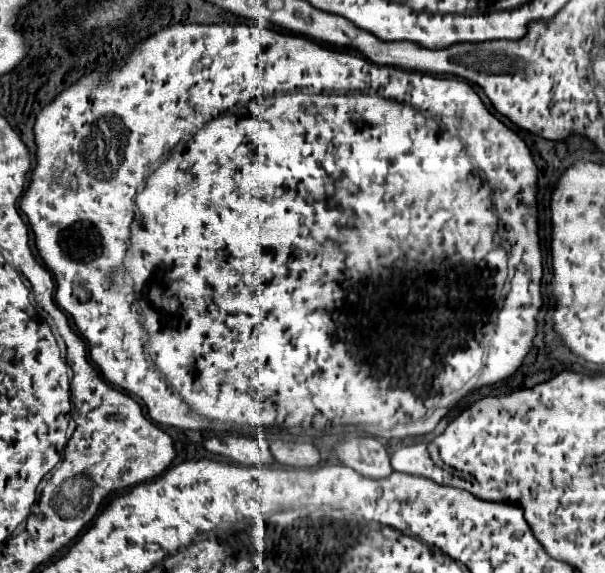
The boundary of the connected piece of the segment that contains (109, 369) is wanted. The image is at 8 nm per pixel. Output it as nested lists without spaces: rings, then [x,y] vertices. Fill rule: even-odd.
[[[174,24],[174,26],[168,26],[168,28],[164,28],[164,30],[160,30],[160,32],[156,32],[156,34],[152,34],[152,36],[150,36],[150,38],[146,38],[146,40],[144,40],[144,42],[140,42],[140,44],[138,44],[138,48],[136,48],[136,50],[134,50],[134,54],[132,54],[132,56],[130,56],[130,58],[128,58],[128,60],[126,60],[126,62],[122,62],[122,66],[120,66],[120,68],[118,68],[118,70],[114,70],[114,72],[92,72],[92,74],[88,74],[88,76],[84,76],[84,78],[80,78],[80,80],[78,80],[78,82],[76,82],[76,84],[74,84],[74,86],[70,86],[70,88],[68,88],[68,90],[64,90],[64,92],[62,92],[62,94],[60,94],[60,96],[58,96],[58,98],[56,98],[56,100],[54,100],[54,102],[52,102],[52,104],[48,104],[48,106],[44,106],[44,108],[42,108],[42,110],[40,110],[40,112],[38,112],[38,116],[36,116],[36,124],[34,124],[34,134],[36,134],[36,146],[38,146],[38,150],[36,150],[36,168],[34,168],[34,174],[32,174],[32,182],[30,182],[30,186],[28,186],[28,190],[26,190],[26,192],[24,192],[24,194],[22,194],[22,198],[20,198],[20,208],[22,208],[22,210],[24,210],[24,214],[26,214],[26,216],[28,216],[28,222],[30,222],[30,224],[32,224],[32,230],[34,230],[34,242],[36,242],[36,248],[38,248],[38,252],[40,252],[40,256],[42,256],[42,260],[44,260],[44,264],[46,264],[46,266],[48,266],[48,268],[50,268],[50,272],[52,272],[52,274],[54,274],[54,278],[56,278],[56,296],[54,296],[54,298],[56,298],[56,302],[58,302],[58,306],[60,306],[60,308],[62,308],[62,310],[64,310],[64,312],[66,312],[66,314],[70,314],[70,316],[72,316],[72,320],[74,320],[74,324],[76,324],[76,328],[78,328],[78,332],[80,332],[80,334],[82,334],[82,338],[84,338],[84,340],[86,340],[86,342],[88,342],[88,346],[90,346],[90,358],[92,358],[92,360],[94,360],[94,362],[96,362],[96,364],[98,364],[98,368],[100,368],[100,370],[102,370],[102,374],[104,374],[104,378],[106,378],[106,380],[108,380],[108,382],[110,382],[110,384],[114,384],[114,386],[118,386],[118,388],[122,388],[122,390],[126,390],[126,392],[130,392],[130,394],[136,394],[136,396],[138,396],[138,398],[142,398],[142,400],[144,400],[144,402],[146,402],[146,404],[148,404],[148,416],[150,416],[150,418],[152,418],[152,420],[154,420],[154,422],[155,422],[155,423],[156,423],[156,424],[159,424],[159,425],[161,425],[161,424],[162,424],[162,425],[165,425],[165,426],[172,426],[172,427],[177,427],[177,428],[182,428],[182,429],[186,429],[186,430],[197,430],[197,431],[204,431],[204,430],[207,430],[207,431],[213,431],[213,432],[216,432],[216,433],[215,433],[215,434],[218,434],[218,435],[219,435],[219,434],[235,434],[235,433],[237,433],[237,434],[240,434],[240,435],[244,435],[244,436],[250,436],[250,437],[253,437],[253,436],[254,436],[254,431],[255,431],[255,430],[265,430],[265,431],[266,431],[266,430],[268,430],[268,429],[270,429],[270,428],[273,428],[273,427],[275,427],[275,426],[284,426],[284,428],[290,428],[290,430],[292,430],[292,428],[306,428],[306,426],[314,426],[314,428],[326,428],[326,426],[332,426],[332,424],[362,424],[362,429],[361,429],[361,430],[359,430],[359,432],[357,432],[357,434],[356,434],[356,435],[355,435],[355,436],[354,436],[354,437],[353,437],[353,438],[358,438],[358,440],[360,440],[360,436],[372,436],[372,438],[376,438],[376,440],[378,440],[378,441],[379,441],[379,440],[381,440],[381,441],[382,441],[382,444],[383,444],[383,445],[384,445],[384,448],[386,448],[386,450],[388,450],[388,456],[390,456],[390,466],[392,466],[392,454],[394,454],[394,452],[396,452],[396,450],[398,450],[398,448],[402,448],[402,446],[408,446],[408,444],[412,444],[412,443],[413,443],[413,442],[414,442],[414,441],[415,441],[415,440],[417,440],[417,439],[418,439],[418,438],[421,438],[421,437],[422,437],[422,436],[424,436],[424,435],[426,435],[426,434],[428,434],[428,433],[430,433],[430,432],[432,432],[432,431],[433,431],[433,430],[434,430],[434,429],[435,429],[435,427],[436,427],[436,426],[437,426],[437,424],[438,424],[438,423],[439,423],[439,422],[440,422],[440,421],[441,421],[441,419],[442,419],[442,418],[444,418],[444,417],[445,417],[445,416],[446,416],[446,415],[447,415],[447,414],[448,414],[448,413],[449,413],[449,412],[450,412],[450,411],[451,411],[451,410],[452,410],[452,408],[454,408],[454,407],[455,407],[455,406],[456,406],[456,405],[457,405],[457,404],[458,404],[458,402],[459,402],[459,401],[460,401],[460,400],[461,400],[461,399],[462,399],[462,398],[464,398],[464,397],[465,397],[465,396],[467,396],[467,395],[468,395],[468,394],[469,394],[469,393],[471,393],[471,392],[472,392],[472,391],[474,391],[474,390],[477,390],[477,389],[480,389],[480,388],[482,388],[482,387],[485,387],[485,386],[491,386],[491,385],[493,385],[493,384],[495,384],[495,383],[497,383],[497,382],[499,382],[499,381],[502,381],[502,380],[505,380],[505,379],[506,379],[506,378],[508,378],[508,376],[511,376],[511,375],[512,375],[512,374],[514,374],[514,372],[516,372],[516,370],[518,370],[518,368],[519,368],[519,367],[520,367],[520,364],[522,364],[522,360],[524,360],[524,356],[526,356],[526,354],[528,354],[528,350],[530,350],[530,346],[532,346],[532,340],[534,340],[534,336],[536,336],[536,314],[538,314],[538,310],[540,310],[540,306],[542,306],[542,294],[540,294],[540,278],[542,278],[542,252],[540,252],[540,242],[538,242],[538,222],[536,222],[536,216],[538,216],[538,210],[536,210],[536,178],[538,178],[538,170],[536,170],[536,164],[534,164],[534,160],[532,160],[532,156],[530,156],[530,150],[528,150],[528,146],[526,146],[526,144],[524,144],[524,140],[522,140],[522,138],[520,138],[520,136],[518,136],[518,134],[516,134],[516,132],[514,132],[514,130],[510,130],[510,128],[508,128],[508,126],[504,126],[504,124],[502,124],[502,122],[500,122],[500,120],[498,120],[498,118],[496,118],[496,116],[492,116],[492,114],[490,114],[490,112],[488,112],[488,108],[486,108],[486,106],[484,106],[484,102],[482,102],[482,100],[480,100],[480,96],[478,96],[478,94],[476,94],[476,92],[474,92],[474,90],[472,90],[472,86],[470,86],[470,84],[468,84],[468,82],[466,82],[466,80],[454,80],[454,78],[448,78],[448,80],[446,80],[446,78],[434,78],[434,76],[430,76],[430,74],[424,74],[424,72],[416,72],[416,70],[404,70],[404,68],[396,68],[396,66],[376,66],[376,64],[372,64],[372,62],[370,62],[370,60],[366,60],[366,58],[362,58],[362,56],[352,56],[352,54],[348,54],[348,52],[338,52],[338,50],[330,50],[330,48],[326,48],[326,46],[322,46],[322,44],[318,44],[318,42],[314,42],[314,40],[310,40],[310,38],[304,38],[304,36],[292,36],[292,34],[280,34],[280,32],[274,32],[274,30],[268,30],[268,28],[264,28],[264,26],[260,26],[260,24],[256,24],[256,26],[248,26],[248,24],[234,24],[234,26],[232,26],[232,24]],[[166,152],[170,152],[170,156],[168,156],[168,160],[166,160],[166,162],[162,162],[162,164],[160,164],[160,166],[158,166],[158,162],[160,162],[160,158],[162,158],[162,156],[164,156],[164,154],[166,154]],[[481,172],[486,172],[486,178],[488,178],[488,180],[487,180],[487,184],[486,184],[486,182],[484,182],[484,180],[482,180],[482,178],[481,178],[481,177],[480,177],[480,174],[481,174]],[[492,192],[494,192],[494,200],[500,200],[500,204],[496,204],[496,206],[498,206],[498,216],[496,216],[496,212],[494,212],[494,202],[492,202]],[[134,204],[136,204],[136,206],[138,206],[138,212],[140,212],[140,214],[138,214],[138,218],[136,218],[136,220],[138,220],[138,224],[136,224],[136,226],[134,226],[134,228],[132,228],[132,262],[130,262],[130,274],[132,274],[132,278],[134,278],[134,286],[136,286],[136,302],[138,302],[138,304],[140,304],[140,310],[138,310],[138,312],[140,312],[140,316],[138,316],[138,312],[136,312],[136,308],[134,308],[134,306],[132,306],[132,302],[128,302],[128,300],[126,300],[126,292],[124,292],[124,282],[122,282],[122,274],[126,274],[126,272],[124,272],[124,264],[122,264],[122,260],[124,260],[124,256],[126,256],[126,248],[128,248],[128,244],[130,244],[130,222],[132,222],[132,218],[134,218]],[[498,218],[500,218],[500,222],[502,222],[502,226],[504,226],[504,238],[506,238],[506,242],[508,242],[508,244],[510,244],[510,256],[508,256],[508,258],[506,258],[506,250],[504,250],[504,248],[502,248],[502,246],[500,246],[500,234],[498,234]],[[424,250],[426,250],[426,262],[420,262],[420,260],[422,260],[422,258],[420,258],[420,256],[422,256],[422,252],[424,252]],[[506,260],[508,260],[508,262],[510,262],[510,264],[512,264],[512,266],[514,266],[514,278],[512,278],[512,282],[510,282],[510,292],[508,292],[508,298],[506,298],[506,302],[504,302],[504,306],[503,306],[503,307],[502,307],[502,288],[504,288],[504,282],[506,282]]]

